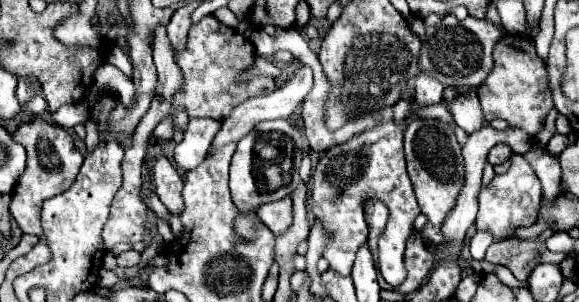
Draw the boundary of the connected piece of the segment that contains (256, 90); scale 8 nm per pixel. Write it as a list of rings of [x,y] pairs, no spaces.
[[[204,16],[198,24],[190,26],[186,48],[176,52],[174,58],[184,74],[184,82],[180,92],[172,96],[172,102],[180,110],[186,108],[188,118],[214,118],[222,122],[244,100],[270,94],[276,88],[272,78],[262,76],[252,78],[246,84],[236,84],[236,76],[254,64],[256,52],[254,46],[248,42],[248,38],[220,24],[214,16]]]

